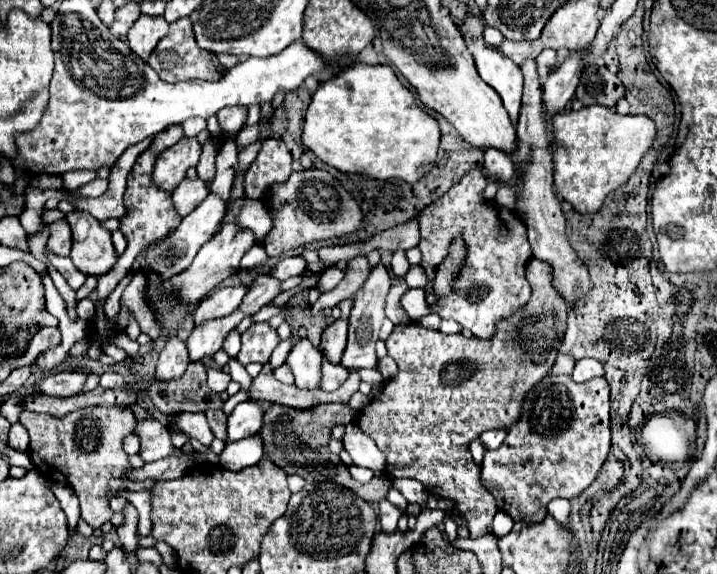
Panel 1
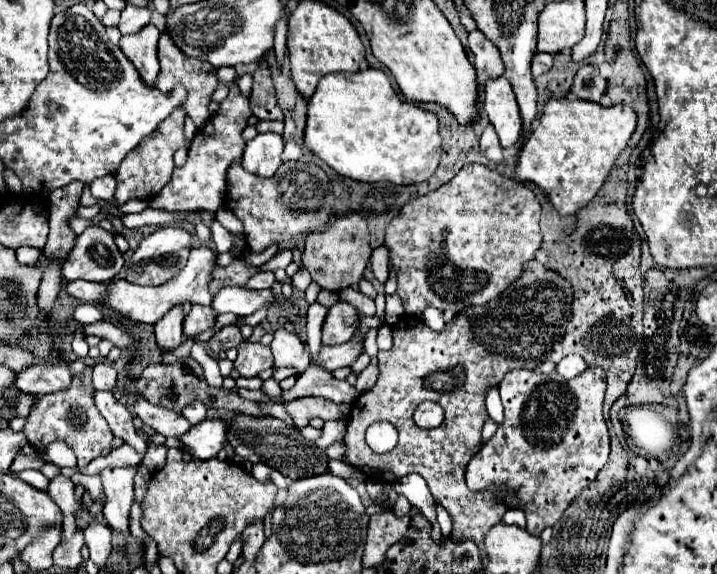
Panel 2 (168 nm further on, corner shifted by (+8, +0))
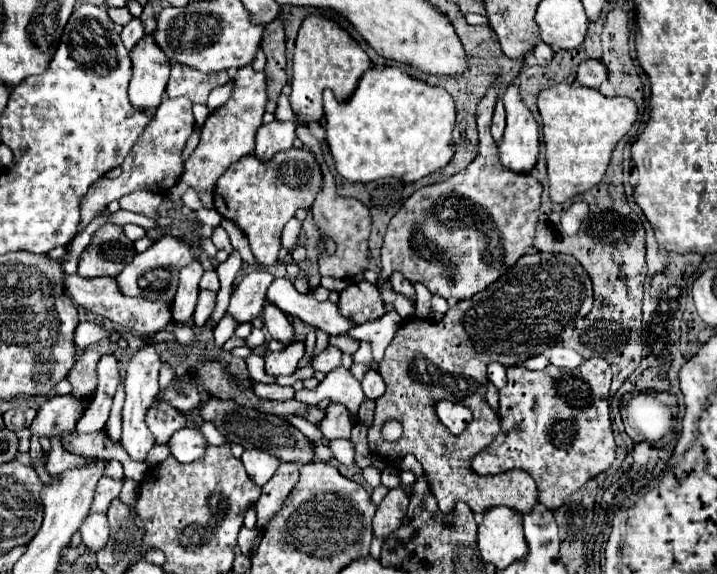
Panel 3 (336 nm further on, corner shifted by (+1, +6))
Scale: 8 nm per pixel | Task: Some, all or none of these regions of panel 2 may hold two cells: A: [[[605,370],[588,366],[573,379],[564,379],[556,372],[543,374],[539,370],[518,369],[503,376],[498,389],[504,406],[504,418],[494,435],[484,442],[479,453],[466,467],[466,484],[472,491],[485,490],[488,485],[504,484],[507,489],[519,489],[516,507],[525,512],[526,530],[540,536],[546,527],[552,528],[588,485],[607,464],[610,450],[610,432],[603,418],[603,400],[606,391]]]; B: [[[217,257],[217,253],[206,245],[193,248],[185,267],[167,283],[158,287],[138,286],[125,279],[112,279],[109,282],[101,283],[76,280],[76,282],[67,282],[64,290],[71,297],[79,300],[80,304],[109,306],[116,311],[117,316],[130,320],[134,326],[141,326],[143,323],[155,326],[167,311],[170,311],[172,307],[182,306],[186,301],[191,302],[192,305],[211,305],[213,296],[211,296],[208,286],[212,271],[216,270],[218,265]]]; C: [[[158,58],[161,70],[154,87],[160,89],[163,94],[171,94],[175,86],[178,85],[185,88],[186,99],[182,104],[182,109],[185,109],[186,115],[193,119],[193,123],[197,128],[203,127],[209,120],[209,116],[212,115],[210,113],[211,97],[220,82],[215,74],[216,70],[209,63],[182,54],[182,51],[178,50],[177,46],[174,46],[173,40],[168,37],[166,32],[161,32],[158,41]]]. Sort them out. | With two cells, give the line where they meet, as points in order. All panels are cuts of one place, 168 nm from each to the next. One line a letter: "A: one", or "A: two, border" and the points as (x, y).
A: one
B: one
C: one

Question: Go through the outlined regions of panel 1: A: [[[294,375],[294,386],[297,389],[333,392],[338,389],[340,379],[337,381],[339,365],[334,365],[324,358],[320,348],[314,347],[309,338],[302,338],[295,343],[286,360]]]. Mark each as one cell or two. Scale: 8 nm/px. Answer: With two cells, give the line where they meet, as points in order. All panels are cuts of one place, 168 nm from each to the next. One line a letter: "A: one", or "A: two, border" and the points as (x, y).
A: two, border (324, 358), (321, 361), (320, 389)

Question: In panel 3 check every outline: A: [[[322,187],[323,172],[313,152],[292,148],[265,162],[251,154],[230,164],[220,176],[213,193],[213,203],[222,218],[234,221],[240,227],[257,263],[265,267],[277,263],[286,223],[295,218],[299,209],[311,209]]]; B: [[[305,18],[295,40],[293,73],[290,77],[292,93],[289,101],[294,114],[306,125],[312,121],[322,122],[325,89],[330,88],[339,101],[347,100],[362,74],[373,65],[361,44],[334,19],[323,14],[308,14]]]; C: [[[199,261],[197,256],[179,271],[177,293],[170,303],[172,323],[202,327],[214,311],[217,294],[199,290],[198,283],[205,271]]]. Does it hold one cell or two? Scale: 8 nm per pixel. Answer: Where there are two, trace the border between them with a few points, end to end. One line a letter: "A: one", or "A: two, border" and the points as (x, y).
A: one
B: one
C: two, border (199, 290), (192, 313), (192, 324)

